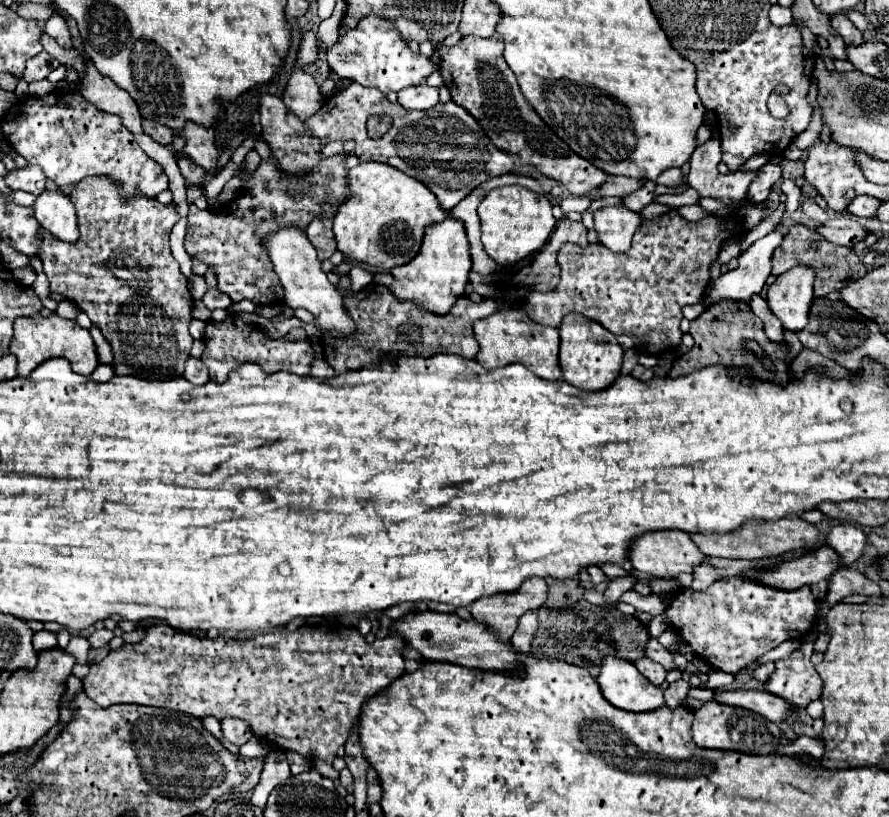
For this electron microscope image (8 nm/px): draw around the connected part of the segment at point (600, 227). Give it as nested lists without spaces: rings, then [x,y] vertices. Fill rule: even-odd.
[[[607,207],[595,211],[595,231],[599,243],[613,253],[627,253],[641,217],[635,211],[621,207]]]

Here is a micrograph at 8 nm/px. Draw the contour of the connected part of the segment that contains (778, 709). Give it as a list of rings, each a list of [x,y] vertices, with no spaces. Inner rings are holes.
[[[731,689],[731,691],[721,691],[713,695],[715,701],[731,707],[743,707],[751,709],[775,723],[781,723],[783,719],[797,719],[793,713],[791,705],[783,701],[781,697],[775,697],[767,691],[753,691],[753,689]]]

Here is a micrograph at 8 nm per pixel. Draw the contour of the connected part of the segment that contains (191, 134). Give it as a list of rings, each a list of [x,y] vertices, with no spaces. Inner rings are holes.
[[[187,123],[187,127],[185,127],[183,133],[179,133],[179,135],[187,139],[185,153],[187,153],[197,165],[201,165],[207,173],[217,175],[217,173],[219,173],[219,149],[217,149],[215,143],[213,143],[215,129],[203,129],[201,125]]]

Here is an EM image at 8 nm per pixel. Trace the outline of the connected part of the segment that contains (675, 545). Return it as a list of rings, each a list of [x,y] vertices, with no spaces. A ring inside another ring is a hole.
[[[683,531],[645,533],[645,535],[637,537],[635,541],[631,541],[631,549],[629,549],[627,557],[629,557],[633,569],[637,569],[641,573],[649,573],[659,579],[671,579],[671,577],[677,577],[679,573],[693,573],[693,567],[705,559],[705,555],[699,553],[697,545]],[[655,537],[659,541],[655,541]]]

